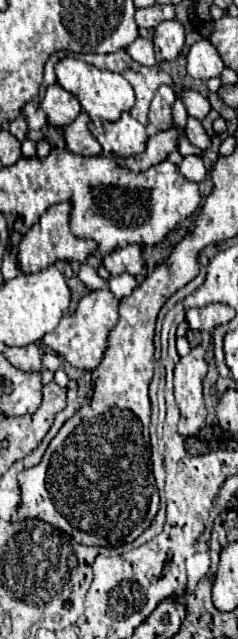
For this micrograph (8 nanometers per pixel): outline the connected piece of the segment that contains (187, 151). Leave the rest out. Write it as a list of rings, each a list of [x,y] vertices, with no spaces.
[[[181,136],[178,139],[177,148],[178,148],[179,153],[182,156],[196,155],[196,156],[201,157],[201,149],[190,144],[190,142],[187,140],[187,138],[185,136]]]

